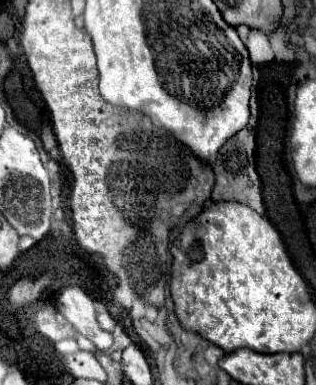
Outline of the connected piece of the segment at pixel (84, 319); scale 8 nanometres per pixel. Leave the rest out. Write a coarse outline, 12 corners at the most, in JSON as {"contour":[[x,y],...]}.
{"contour":[[79,287],[59,289],[57,309],[99,351],[113,335],[99,327],[95,305]]}

